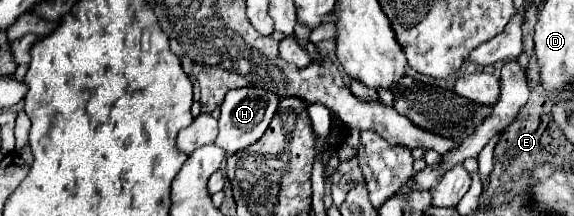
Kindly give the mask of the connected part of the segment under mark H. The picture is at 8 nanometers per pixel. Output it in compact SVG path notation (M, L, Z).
M241 87L241 89L231 89L225 95L225 101L221 105L221 115L219 115L219 135L215 145L225 151L225 155L233 155L255 141L263 137L267 131L275 111L279 105L279 97L273 95L271 91L259 89L259 87Z

